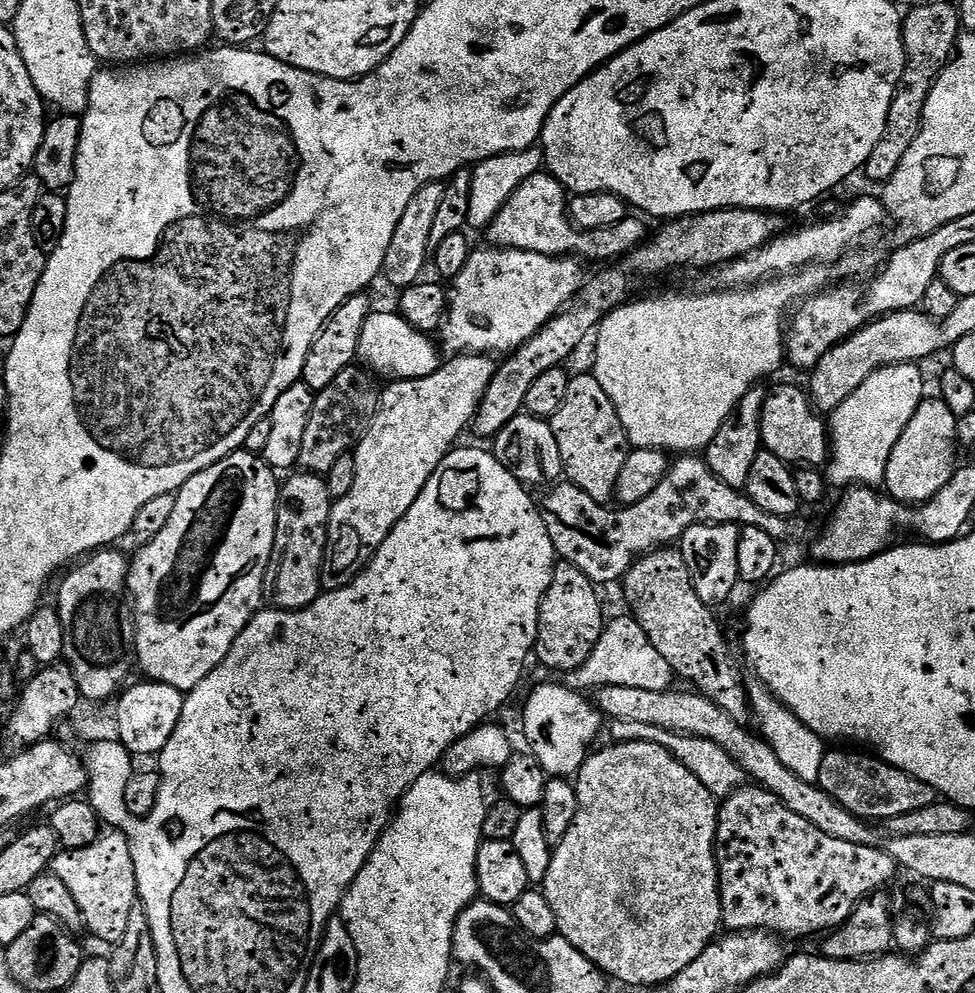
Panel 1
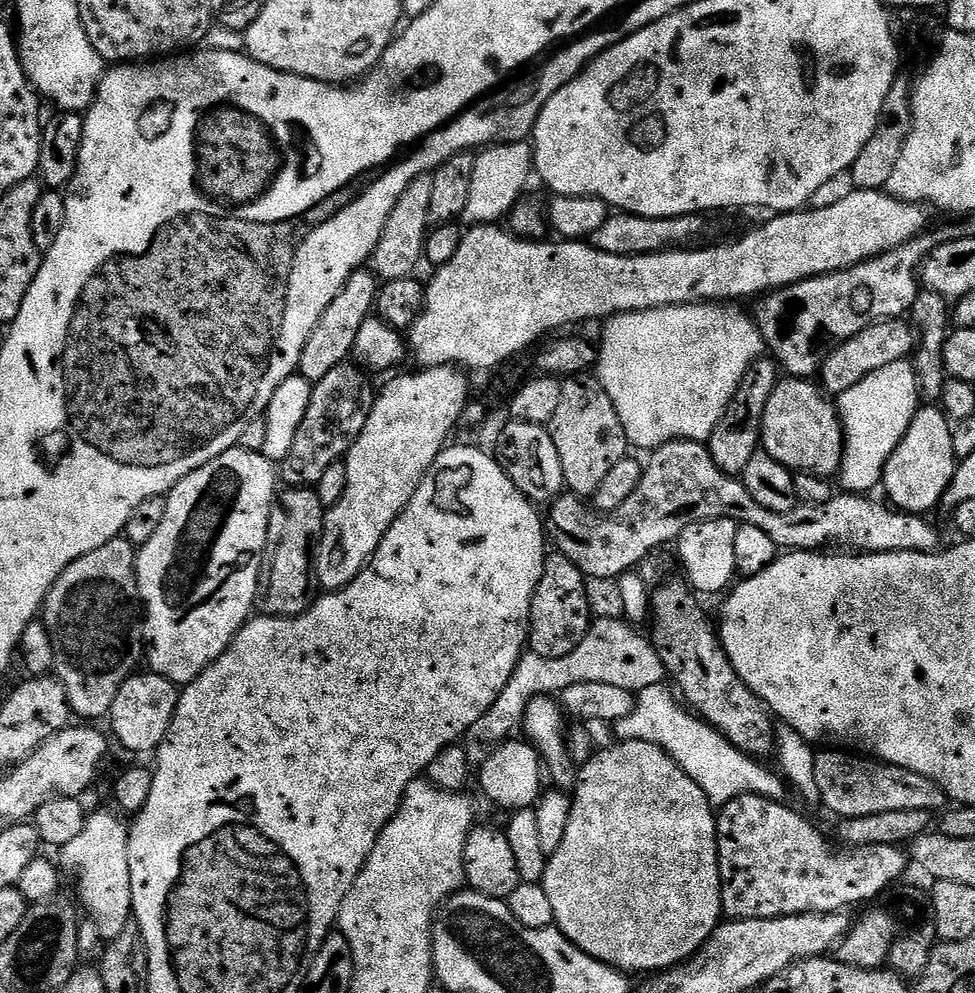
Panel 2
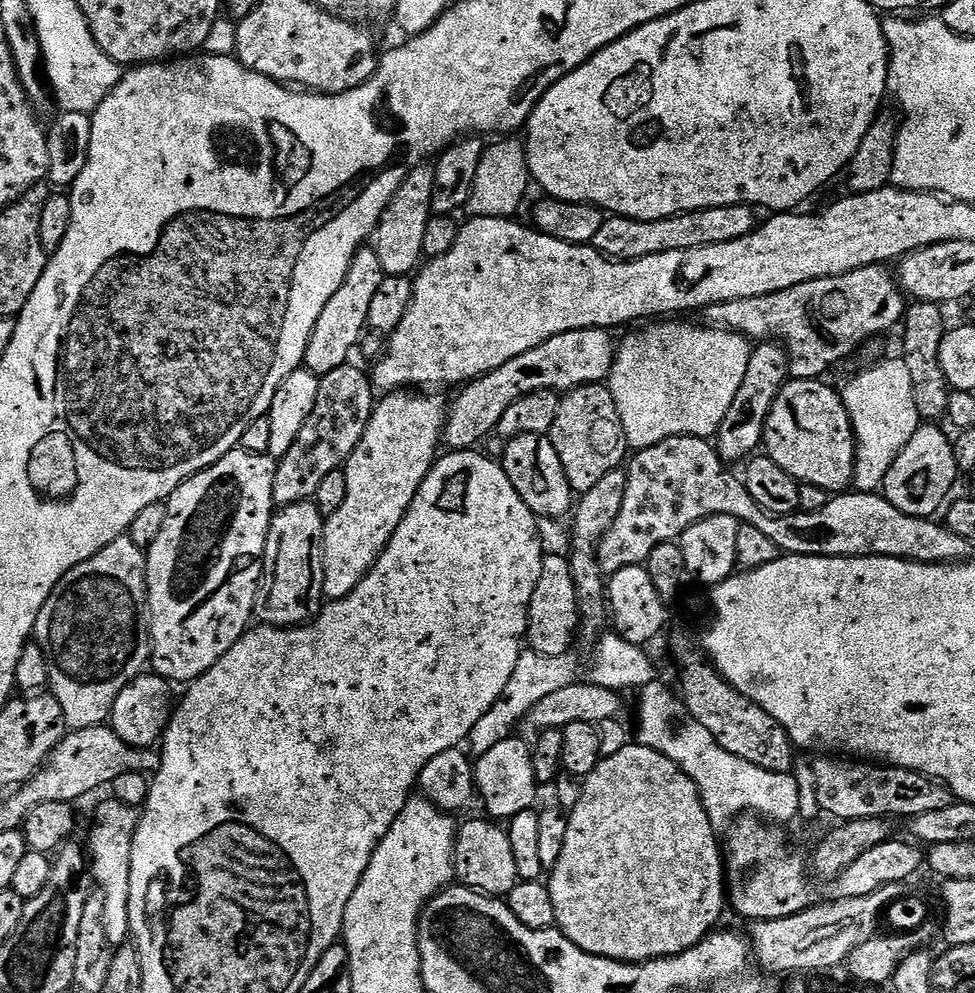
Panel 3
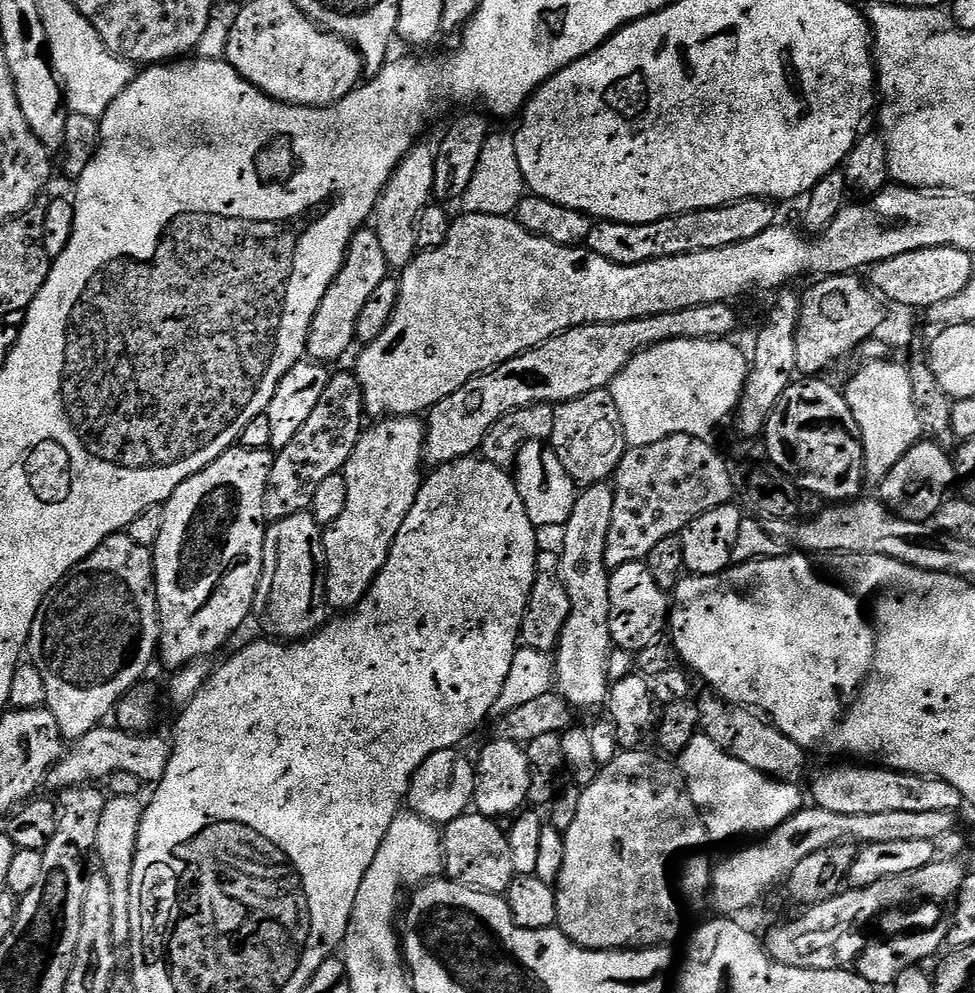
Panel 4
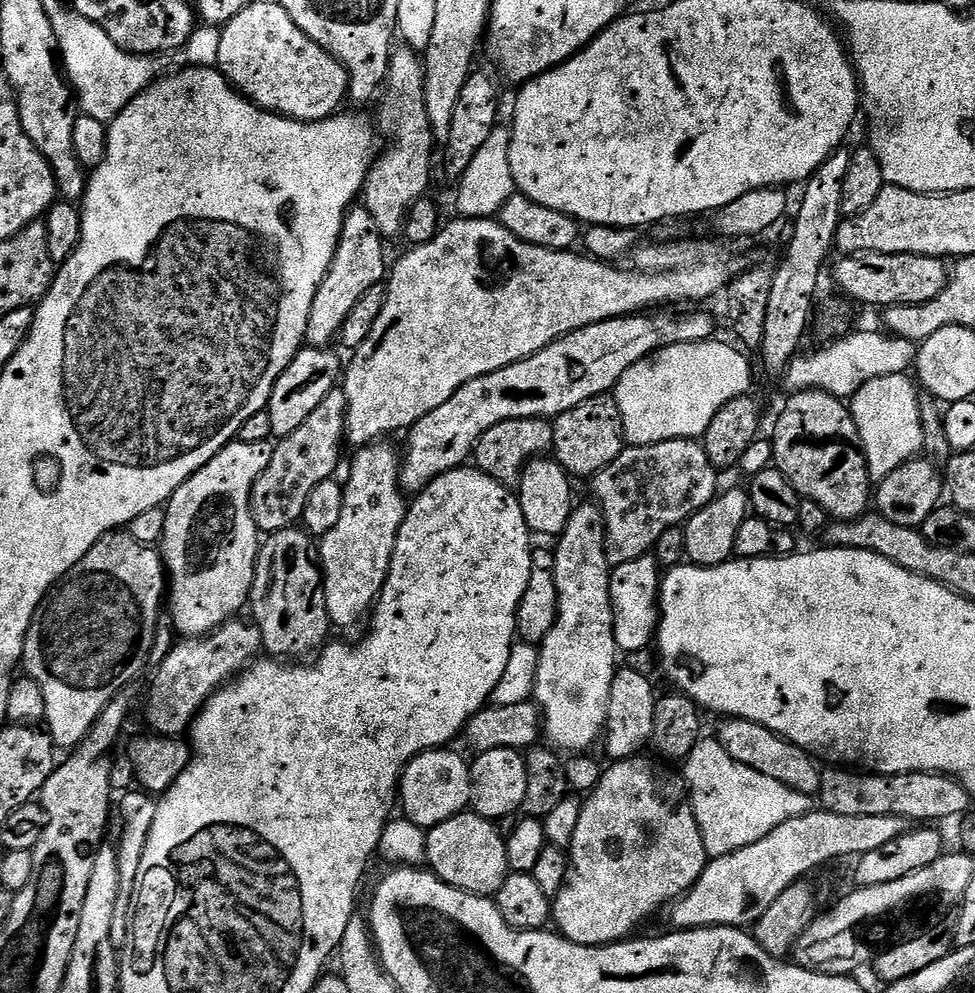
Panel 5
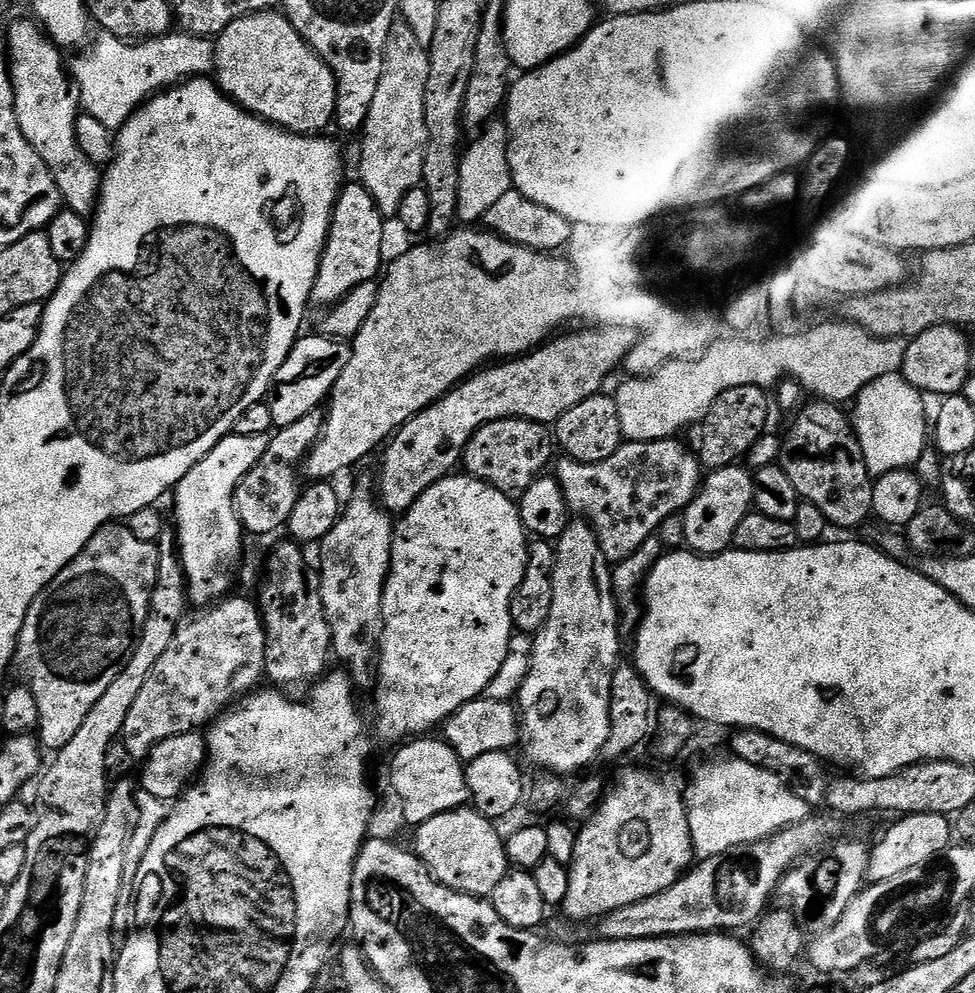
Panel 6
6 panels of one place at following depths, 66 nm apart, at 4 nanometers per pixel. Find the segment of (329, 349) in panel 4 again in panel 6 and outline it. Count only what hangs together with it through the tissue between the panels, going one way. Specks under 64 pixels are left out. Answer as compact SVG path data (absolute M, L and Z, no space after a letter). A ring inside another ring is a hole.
M348 182L341 187L340 197L332 211L328 241L318 266L318 278L312 288L311 303L315 307L317 304L321 310L328 310L346 298L356 286L375 280L381 275L382 265L385 263L384 224L386 218L380 213L374 198L363 184Z

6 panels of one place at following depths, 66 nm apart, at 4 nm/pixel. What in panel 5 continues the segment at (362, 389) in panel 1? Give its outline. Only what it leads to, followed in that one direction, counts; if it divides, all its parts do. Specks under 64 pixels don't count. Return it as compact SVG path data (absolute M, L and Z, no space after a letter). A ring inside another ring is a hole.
M337 386L318 402L310 418L294 430L294 434L281 436L275 441L276 449L270 466L262 470L258 482L252 487L252 517L261 533L267 534L295 528L303 521L306 501L318 482L326 482L337 475L340 451L346 448L348 430L348 403L343 387Z

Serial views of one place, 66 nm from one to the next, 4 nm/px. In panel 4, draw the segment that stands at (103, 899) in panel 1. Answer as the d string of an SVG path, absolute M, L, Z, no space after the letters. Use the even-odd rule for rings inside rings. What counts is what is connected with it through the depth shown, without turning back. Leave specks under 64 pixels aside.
M109 795L98 822L98 838L95 855L100 856L99 867L110 882L110 894L114 905L114 942L117 949L129 947L132 939L130 930L130 882L134 874L134 858L140 843L140 823L144 817L145 805L135 796Z

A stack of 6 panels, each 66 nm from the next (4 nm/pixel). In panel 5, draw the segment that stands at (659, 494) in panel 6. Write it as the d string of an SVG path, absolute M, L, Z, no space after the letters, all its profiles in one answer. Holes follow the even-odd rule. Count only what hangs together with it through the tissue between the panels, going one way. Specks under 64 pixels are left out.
M663 440L657 444L634 444L626 446L601 472L591 477L595 503L604 511L604 549L609 565L632 562L651 553L656 543L671 528L679 529L698 510L716 499L718 471L707 457L703 443L696 440Z

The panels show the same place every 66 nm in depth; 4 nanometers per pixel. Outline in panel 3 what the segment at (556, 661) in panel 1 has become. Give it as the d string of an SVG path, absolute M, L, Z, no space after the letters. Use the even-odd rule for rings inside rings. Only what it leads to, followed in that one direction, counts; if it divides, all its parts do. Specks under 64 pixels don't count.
M552 554L545 555L542 562L542 574L538 578L538 586L534 586L534 598L530 598L530 606L528 607L528 634L526 637L527 643L530 645L531 651L538 654L546 654L547 656L568 656L571 653L572 643L576 640L576 632L578 636L578 629L580 628L580 607L578 606L578 590L574 586L574 578L570 570L570 559L567 555L552 556Z

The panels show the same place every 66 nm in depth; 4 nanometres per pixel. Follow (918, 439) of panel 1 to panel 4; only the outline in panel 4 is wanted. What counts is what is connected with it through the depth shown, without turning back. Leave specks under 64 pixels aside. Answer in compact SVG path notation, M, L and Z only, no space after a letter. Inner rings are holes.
M924 438L913 445L897 465L890 470L888 477L879 484L878 496L895 516L906 518L919 524L931 521L937 510L949 499L952 480L957 479L953 457L931 440Z

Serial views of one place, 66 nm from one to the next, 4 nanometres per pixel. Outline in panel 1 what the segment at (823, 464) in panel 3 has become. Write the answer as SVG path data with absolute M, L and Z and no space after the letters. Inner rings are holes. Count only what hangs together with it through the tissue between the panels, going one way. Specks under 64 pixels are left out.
M784 384L769 391L760 414L760 442L767 451L782 458L790 466L820 466L826 460L826 441L830 432L821 413L812 407L812 401L803 387Z

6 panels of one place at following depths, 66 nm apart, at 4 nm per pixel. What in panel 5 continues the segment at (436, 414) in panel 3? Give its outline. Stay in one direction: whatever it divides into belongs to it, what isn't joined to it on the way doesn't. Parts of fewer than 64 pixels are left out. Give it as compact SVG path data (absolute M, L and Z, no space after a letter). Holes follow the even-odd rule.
M373 442L361 447L360 452L352 460L352 469L348 472L348 480L344 484L344 501L342 515L334 530L330 530L318 540L318 559L320 571L324 573L324 593L326 594L326 610L328 619L340 628L352 628L360 619L371 613L375 603L380 599L380 592L390 570L390 562L394 554L394 546L398 538L398 530L402 526L404 516L408 513L409 501L400 487L401 457L388 442Z

